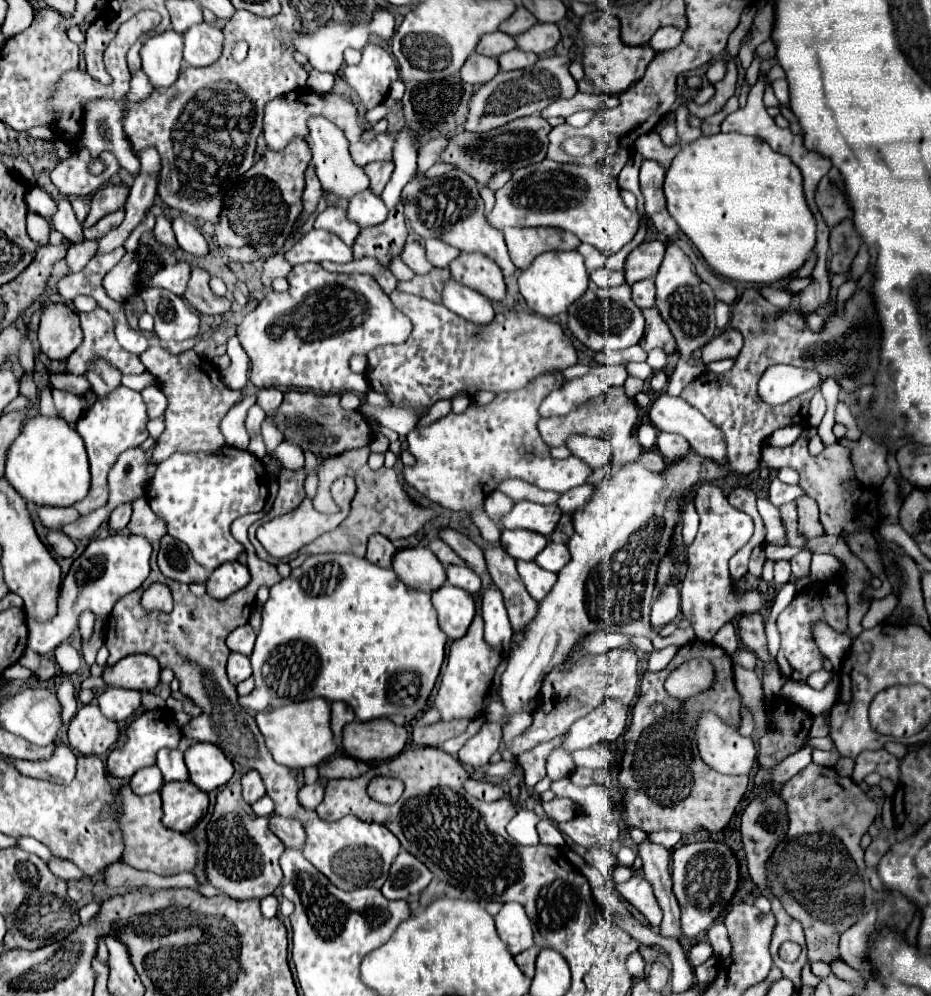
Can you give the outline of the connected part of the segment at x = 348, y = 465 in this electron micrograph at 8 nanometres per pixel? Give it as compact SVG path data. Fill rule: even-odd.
M369 446L361 448L361 450L343 452L341 456L331 458L325 464L321 464L321 476L347 476L347 474L351 474L357 482L357 496L353 498L349 516L333 532L327 532L327 534L319 536L317 540L313 540L311 544L307 544L303 548L303 554L305 552L311 552L311 554L349 552L349 554L363 558L367 538L371 534L383 534L389 540L397 540L401 536L407 538L407 536L415 534L427 520L431 520L433 512L417 506L413 500L409 500L409 496L403 492L401 484L397 484L395 470L391 470L391 468L371 470L367 466L367 456L369 456Z

